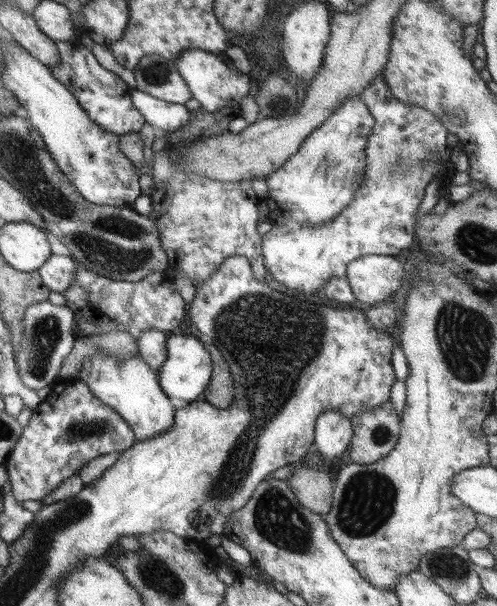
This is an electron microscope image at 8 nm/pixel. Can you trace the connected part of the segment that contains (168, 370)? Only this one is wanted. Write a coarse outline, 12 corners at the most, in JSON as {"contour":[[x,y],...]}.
{"contour":[[171,333],[159,385],[202,398],[213,371],[204,339]]}

